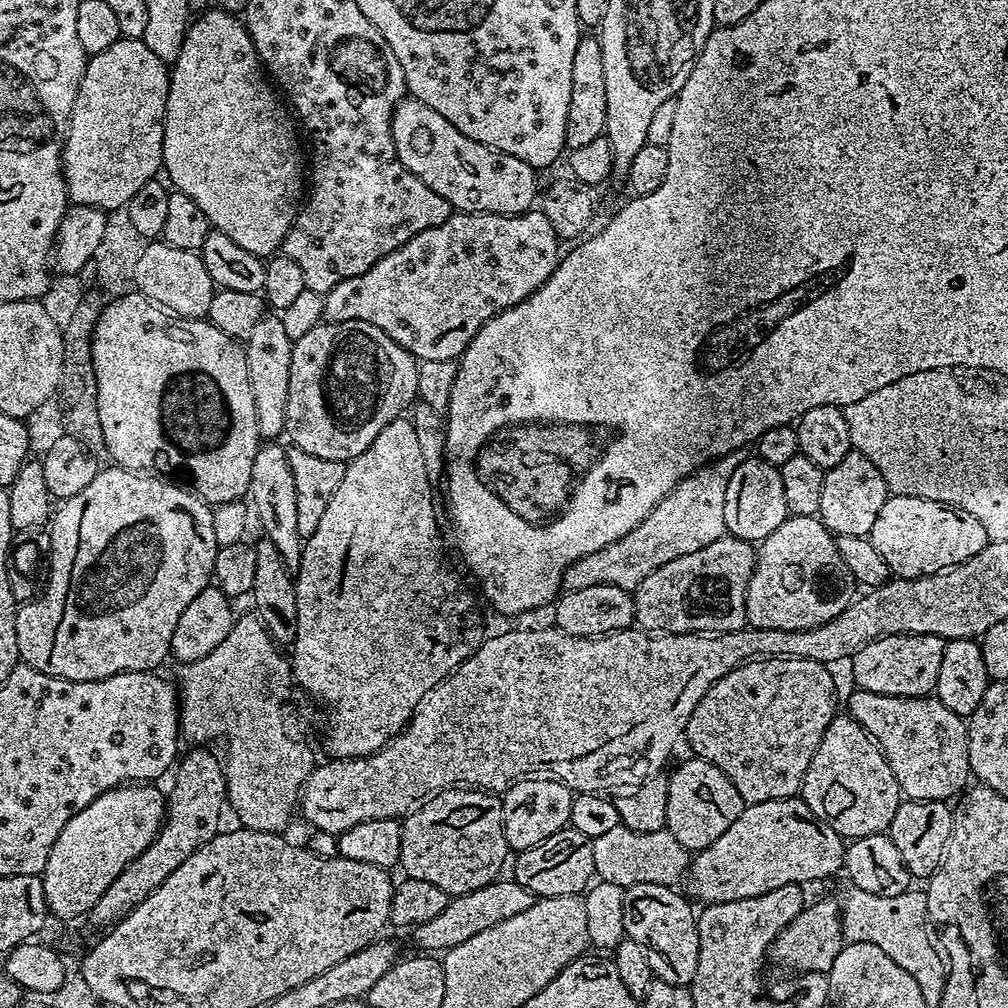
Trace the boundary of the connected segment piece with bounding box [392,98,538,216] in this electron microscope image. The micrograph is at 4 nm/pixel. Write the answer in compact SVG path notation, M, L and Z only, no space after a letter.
M405 98L392 112L392 137L396 147L396 157L434 194L442 194L458 212L489 212L503 216L517 216L529 211L537 203L537 169L532 168L522 158L506 154L466 138L438 110L430 110L422 102Z

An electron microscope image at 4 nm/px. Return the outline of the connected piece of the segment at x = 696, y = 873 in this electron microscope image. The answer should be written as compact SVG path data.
M799 796L745 805L729 829L720 834L710 846L699 849L691 859L684 876L689 892L687 895L691 899L704 900L700 902L706 904L748 900L770 890L780 889L783 885L806 884L839 873L844 865L845 839L827 821L818 821L806 813L805 802Z

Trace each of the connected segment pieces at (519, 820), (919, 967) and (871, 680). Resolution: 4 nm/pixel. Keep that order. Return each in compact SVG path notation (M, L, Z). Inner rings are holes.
M521 778L509 784L502 796L504 833L509 849L523 850L540 844L556 832L569 827L574 793L555 778Z
M849 887L847 891L848 901L844 900L842 904L845 941L870 942L878 946L878 950L890 954L890 958L894 958L894 962L898 962L898 966L902 966L902 970L906 970L906 974L910 974L910 978L914 978L914 982L922 986L922 994L929 1006L939 1005L946 965L926 923L924 896L915 890L897 896L879 896L853 887Z
M883 636L863 644L851 657L855 687L861 692L887 696L926 696L938 682L938 666L942 666L945 641L938 636Z

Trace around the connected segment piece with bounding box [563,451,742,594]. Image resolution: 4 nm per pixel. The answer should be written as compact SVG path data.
M739 451L730 452L707 464L701 464L685 480L679 480L676 488L654 506L654 510L630 534L618 542L610 542L600 550L586 554L564 571L563 587L582 590L586 586L609 584L632 594L637 586L654 570L682 554L694 554L710 542L726 535L726 482L739 466L742 456Z

